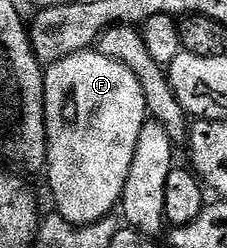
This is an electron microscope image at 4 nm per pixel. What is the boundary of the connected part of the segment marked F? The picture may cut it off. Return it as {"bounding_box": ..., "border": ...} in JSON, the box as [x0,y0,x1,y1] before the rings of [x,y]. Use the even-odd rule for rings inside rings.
{"bounding_box":[44,51,148,226],"border":[[[97,51],[73,53],[64,59],[55,61],[45,70],[44,76],[46,79],[44,83],[44,107],[46,108],[46,160],[44,168],[46,168],[46,177],[50,180],[50,193],[54,196],[55,207],[53,208],[68,224],[85,226],[101,222],[104,216],[112,212],[113,209],[115,212],[119,208],[124,183],[128,179],[128,171],[132,165],[132,155],[136,149],[136,139],[140,137],[140,127],[148,120],[145,91],[142,89],[142,84],[139,83],[137,75],[127,65],[116,59],[108,59],[108,55]]]}

